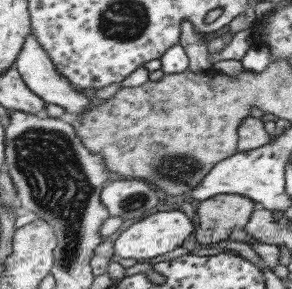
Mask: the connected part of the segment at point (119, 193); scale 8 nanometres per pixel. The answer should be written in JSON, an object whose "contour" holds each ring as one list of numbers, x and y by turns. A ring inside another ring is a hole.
{"contour":[[124,178,109,182,100,189,99,201,107,210,108,217,121,217,122,221,133,223,147,217,149,211,157,205,156,190,138,179]]}

